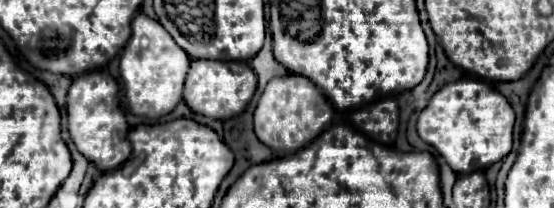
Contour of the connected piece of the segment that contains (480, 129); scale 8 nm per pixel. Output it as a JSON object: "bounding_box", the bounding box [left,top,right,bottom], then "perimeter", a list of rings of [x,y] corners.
{"bounding_box":[417,78,515,174],"perimeter":[[[463,78],[463,80],[457,80],[457,82],[445,84],[439,92],[433,94],[427,108],[419,114],[417,132],[419,132],[423,142],[433,146],[445,158],[445,162],[451,166],[453,172],[471,174],[473,170],[483,172],[487,166],[503,160],[511,152],[513,122],[515,122],[515,112],[513,112],[511,104],[505,100],[505,96],[501,96],[497,90],[493,90],[485,82]]]}

